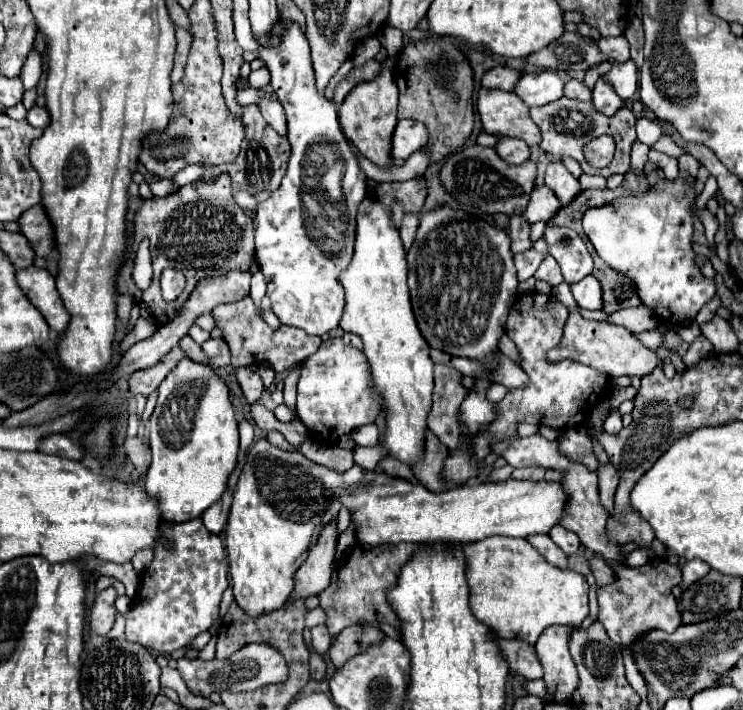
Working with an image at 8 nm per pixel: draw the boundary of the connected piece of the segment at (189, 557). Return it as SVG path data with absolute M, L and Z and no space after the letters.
M201 519L185 523L163 523L163 535L169 547L155 547L155 559L141 577L141 589L133 599L127 619L127 641L169 655L189 647L189 643L207 631L219 619L219 603L229 585L227 555L221 537L207 531Z

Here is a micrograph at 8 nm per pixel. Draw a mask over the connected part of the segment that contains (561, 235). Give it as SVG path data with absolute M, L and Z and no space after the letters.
M551 227L545 229L545 239L549 253L557 259L565 283L577 283L593 271L593 259L587 251L585 241L577 235L577 231L569 227Z

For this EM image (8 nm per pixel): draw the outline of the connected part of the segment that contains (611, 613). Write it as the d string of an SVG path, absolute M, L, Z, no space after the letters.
M653 557L643 567L617 565L615 571L619 573L619 579L597 589L597 597L599 597L597 619L605 627L611 641L633 655L631 651L633 643L639 637L643 637L647 631L663 629L667 633L673 633L681 625L677 599L673 595L673 587L681 585L681 569L667 563L665 559Z

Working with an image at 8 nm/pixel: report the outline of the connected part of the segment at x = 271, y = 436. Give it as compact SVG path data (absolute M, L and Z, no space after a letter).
M271 431L271 433L267 433L267 439L269 439L269 443L273 443L273 445L285 449L285 451L294 451L297 449L297 447L291 445L279 431Z

